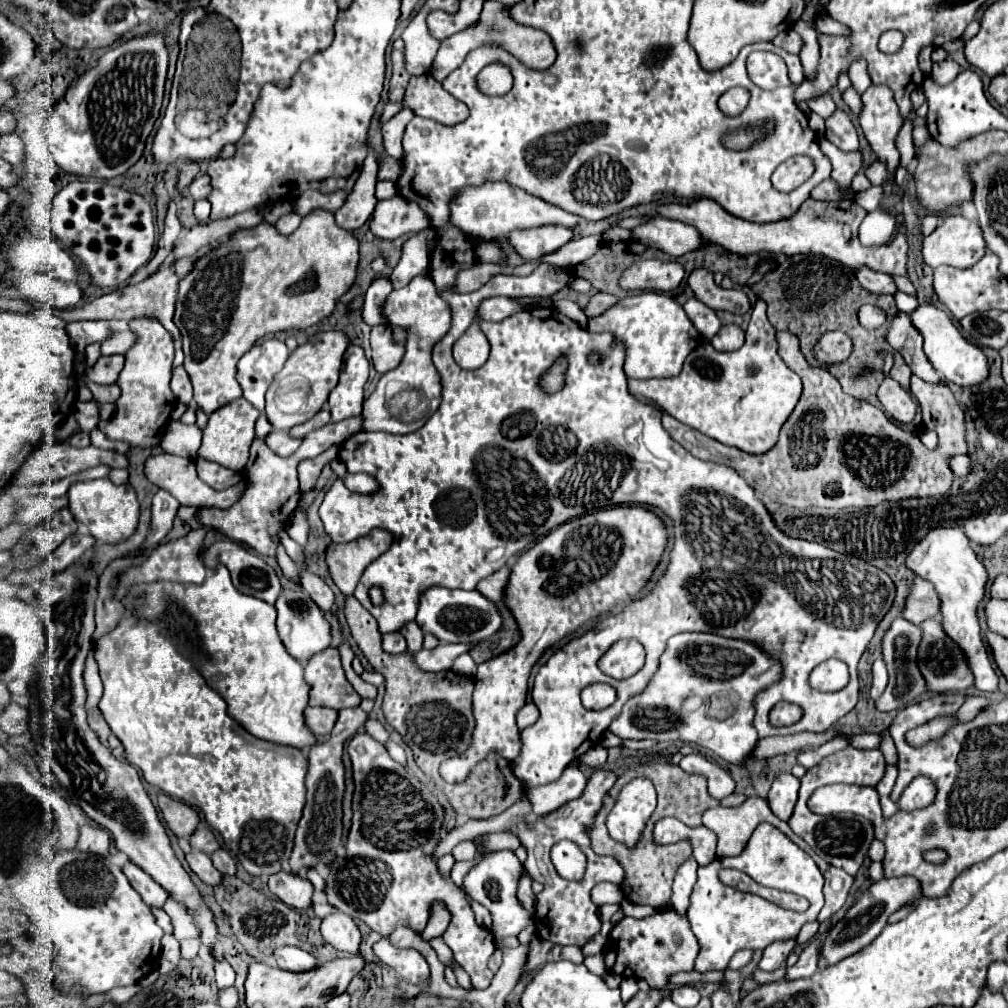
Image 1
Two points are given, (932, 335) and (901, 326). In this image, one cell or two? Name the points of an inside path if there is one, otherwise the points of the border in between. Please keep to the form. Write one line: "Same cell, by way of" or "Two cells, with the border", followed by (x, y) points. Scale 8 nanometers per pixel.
Two cells, with the border (909, 314), (913, 327), (919, 331), (920, 336), (923, 338), (923, 351), (929, 363), (936, 369), (936, 372), (942, 377), (943, 381)

